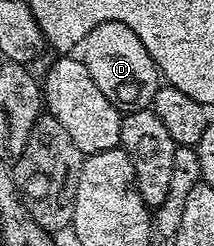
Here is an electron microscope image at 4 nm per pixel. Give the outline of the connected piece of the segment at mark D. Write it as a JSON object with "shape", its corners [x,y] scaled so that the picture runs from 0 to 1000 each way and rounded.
{"shape":[[[500,85],[435,110],[393,163],[383,244],[458,370],[477,370],[477,386],[495,386],[495,402],[579,459],[696,439],[757,341],[748,276],[720,256],[701,207],[664,191],[664,159],[645,159],[589,93]]]}

